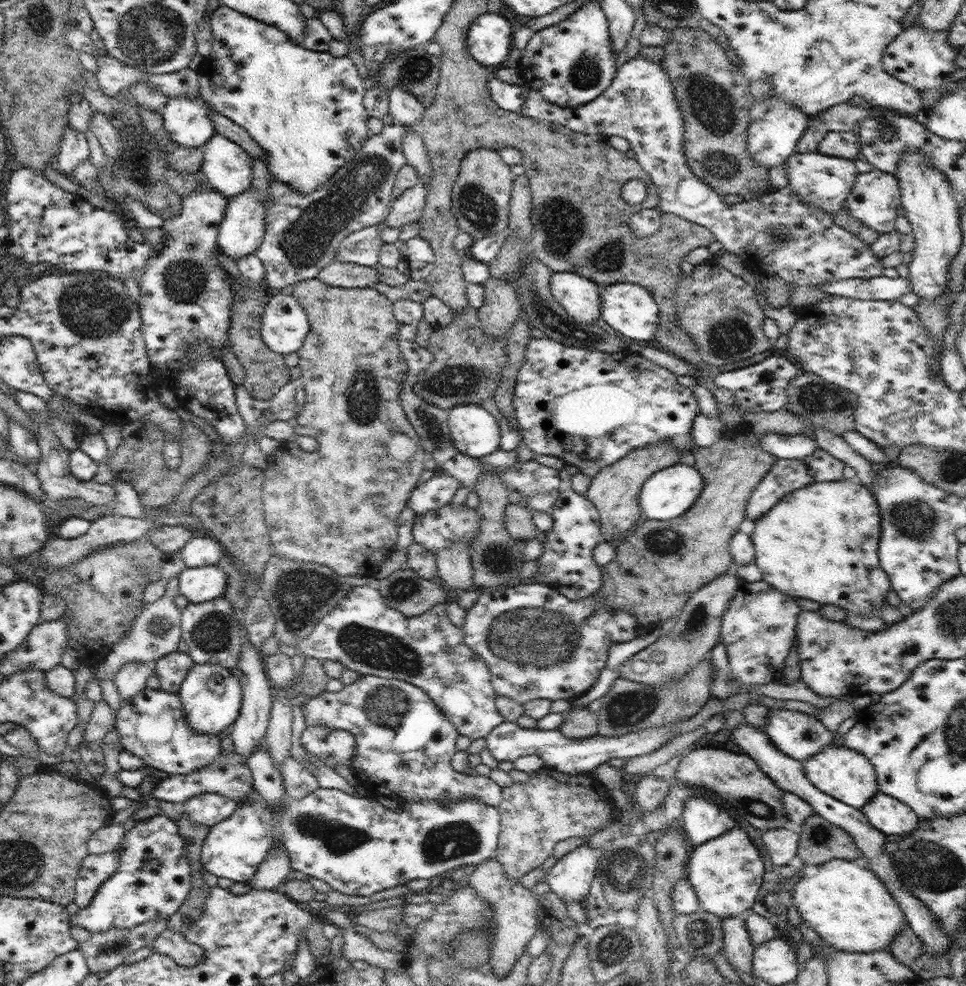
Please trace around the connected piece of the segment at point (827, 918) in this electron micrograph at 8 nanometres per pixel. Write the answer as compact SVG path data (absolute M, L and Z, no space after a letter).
M845 859L819 865L817 874L796 882L794 903L802 920L835 949L865 953L887 950L907 920L880 877L872 869L860 866L864 866L860 861Z

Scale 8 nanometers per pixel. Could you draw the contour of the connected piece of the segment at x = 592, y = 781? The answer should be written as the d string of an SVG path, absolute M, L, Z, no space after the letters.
M554 770L540 772L540 774L534 773L525 784L514 783L510 788L503 789L502 801L497 806L501 825L494 858L502 864L504 873L518 880L530 870L542 866L553 854L555 845L559 842L572 837L592 836L605 828L607 824L611 824L613 820L617 820L620 817L620 810L615 807L616 804L606 791L591 773L584 777L572 778L562 776Z

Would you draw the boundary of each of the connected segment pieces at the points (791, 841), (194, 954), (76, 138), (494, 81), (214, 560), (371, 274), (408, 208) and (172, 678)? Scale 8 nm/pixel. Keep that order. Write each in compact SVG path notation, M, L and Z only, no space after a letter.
M784 827L766 830L762 834L765 851L771 857L772 864L780 868L797 863L799 834Z
M168 928L156 934L150 944L154 953L158 952L172 958L180 966L193 967L200 960L204 961L204 950L197 944L188 942L185 933Z
M69 125L66 126L64 138L60 144L60 150L57 152L57 162L54 164L56 170L60 173L71 176L84 160L90 156L89 142L87 136L82 132L72 130Z
M490 76L488 90L492 100L500 108L508 110L508 112L515 111L516 114L521 114L522 108L526 104L526 98L528 98L528 92L530 92L529 85L526 83L523 85L511 84L496 76Z
M194 536L182 547L182 559L187 567L218 565L223 546L216 538Z
M337 257L317 275L317 278L330 286L372 288L376 282L380 282L376 273L374 267L343 262L342 258Z
M424 182L402 192L391 202L390 214L385 224L390 227L402 228L405 225L417 223L423 215L427 197L427 187Z
M179 650L159 658L155 664L154 674L159 678L160 689L178 693L192 665L194 662L189 653Z

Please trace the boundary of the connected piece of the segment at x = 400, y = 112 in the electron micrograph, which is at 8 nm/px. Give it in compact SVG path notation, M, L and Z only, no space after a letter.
M394 86L389 91L389 114L395 122L420 127L425 107L420 100L404 90L402 86Z

